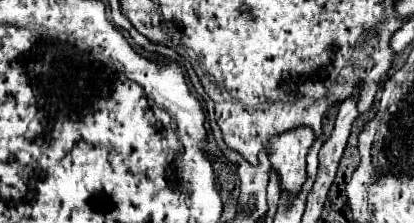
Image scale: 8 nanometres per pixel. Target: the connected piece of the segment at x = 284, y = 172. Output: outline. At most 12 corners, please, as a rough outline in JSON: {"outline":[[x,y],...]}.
{"outline":[[290,130],[274,138],[272,168],[294,198],[306,178],[314,134]]}

